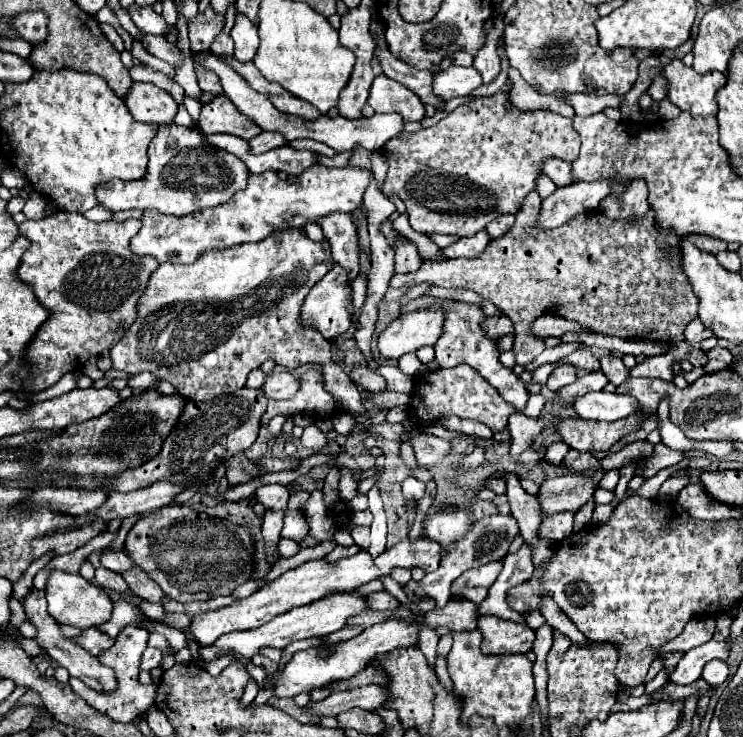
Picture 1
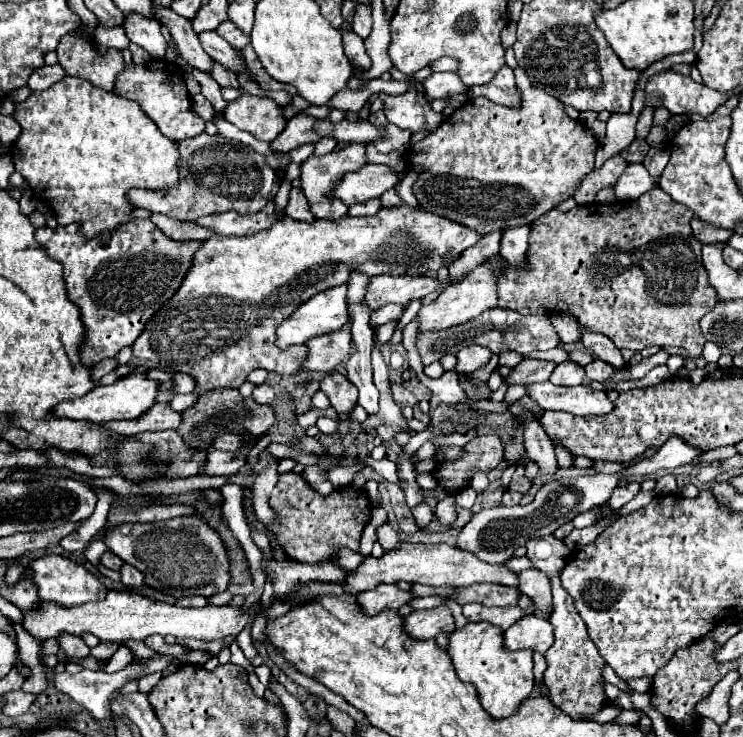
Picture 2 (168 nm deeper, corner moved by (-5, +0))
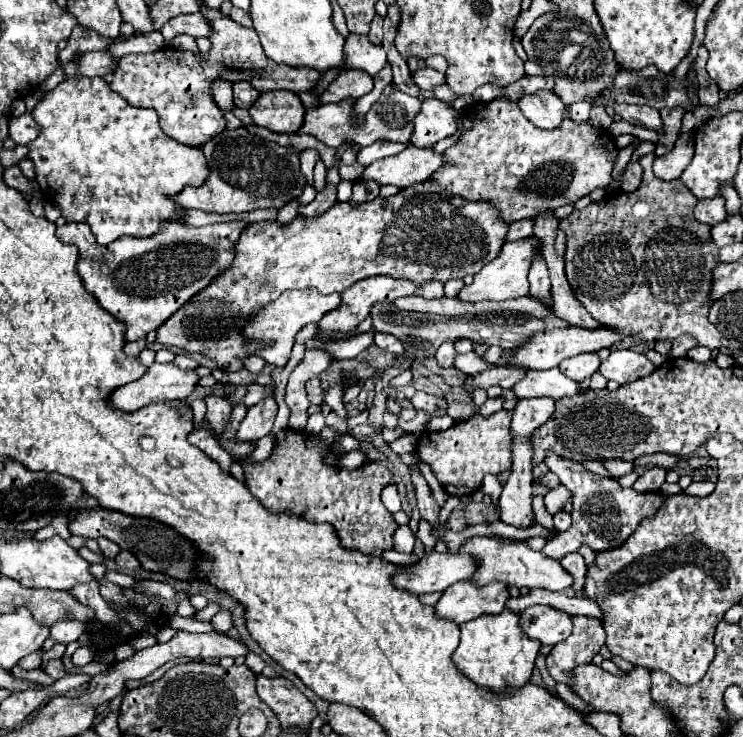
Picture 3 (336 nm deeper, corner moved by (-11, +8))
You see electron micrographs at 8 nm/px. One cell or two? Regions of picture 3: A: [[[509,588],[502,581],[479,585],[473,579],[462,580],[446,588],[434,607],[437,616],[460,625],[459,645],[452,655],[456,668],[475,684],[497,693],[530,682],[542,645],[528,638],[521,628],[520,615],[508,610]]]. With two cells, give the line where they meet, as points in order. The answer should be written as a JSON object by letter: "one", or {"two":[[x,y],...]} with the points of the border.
{"A":{"two":[[506,605],[498,613],[483,613],[459,624]]}}

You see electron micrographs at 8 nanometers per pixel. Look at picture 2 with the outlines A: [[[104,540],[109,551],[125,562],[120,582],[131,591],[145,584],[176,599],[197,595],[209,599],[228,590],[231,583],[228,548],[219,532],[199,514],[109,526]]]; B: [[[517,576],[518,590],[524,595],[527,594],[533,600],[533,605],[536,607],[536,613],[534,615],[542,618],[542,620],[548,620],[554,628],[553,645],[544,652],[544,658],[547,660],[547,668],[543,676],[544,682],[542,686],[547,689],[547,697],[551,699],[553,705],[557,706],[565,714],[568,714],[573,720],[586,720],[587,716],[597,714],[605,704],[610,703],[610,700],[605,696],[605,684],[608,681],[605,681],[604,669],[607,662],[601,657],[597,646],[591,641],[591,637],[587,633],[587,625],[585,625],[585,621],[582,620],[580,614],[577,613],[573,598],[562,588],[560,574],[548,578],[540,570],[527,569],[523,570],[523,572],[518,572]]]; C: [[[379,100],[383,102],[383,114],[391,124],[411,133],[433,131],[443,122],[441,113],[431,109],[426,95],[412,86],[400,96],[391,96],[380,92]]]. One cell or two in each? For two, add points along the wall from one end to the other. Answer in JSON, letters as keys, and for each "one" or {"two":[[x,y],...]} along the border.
{"A":{"two":[[125,563],[134,565],[144,576],[145,583]]},"B":{"two":[[550,578],[552,607],[548,614],[549,620]]},"C":"one"}

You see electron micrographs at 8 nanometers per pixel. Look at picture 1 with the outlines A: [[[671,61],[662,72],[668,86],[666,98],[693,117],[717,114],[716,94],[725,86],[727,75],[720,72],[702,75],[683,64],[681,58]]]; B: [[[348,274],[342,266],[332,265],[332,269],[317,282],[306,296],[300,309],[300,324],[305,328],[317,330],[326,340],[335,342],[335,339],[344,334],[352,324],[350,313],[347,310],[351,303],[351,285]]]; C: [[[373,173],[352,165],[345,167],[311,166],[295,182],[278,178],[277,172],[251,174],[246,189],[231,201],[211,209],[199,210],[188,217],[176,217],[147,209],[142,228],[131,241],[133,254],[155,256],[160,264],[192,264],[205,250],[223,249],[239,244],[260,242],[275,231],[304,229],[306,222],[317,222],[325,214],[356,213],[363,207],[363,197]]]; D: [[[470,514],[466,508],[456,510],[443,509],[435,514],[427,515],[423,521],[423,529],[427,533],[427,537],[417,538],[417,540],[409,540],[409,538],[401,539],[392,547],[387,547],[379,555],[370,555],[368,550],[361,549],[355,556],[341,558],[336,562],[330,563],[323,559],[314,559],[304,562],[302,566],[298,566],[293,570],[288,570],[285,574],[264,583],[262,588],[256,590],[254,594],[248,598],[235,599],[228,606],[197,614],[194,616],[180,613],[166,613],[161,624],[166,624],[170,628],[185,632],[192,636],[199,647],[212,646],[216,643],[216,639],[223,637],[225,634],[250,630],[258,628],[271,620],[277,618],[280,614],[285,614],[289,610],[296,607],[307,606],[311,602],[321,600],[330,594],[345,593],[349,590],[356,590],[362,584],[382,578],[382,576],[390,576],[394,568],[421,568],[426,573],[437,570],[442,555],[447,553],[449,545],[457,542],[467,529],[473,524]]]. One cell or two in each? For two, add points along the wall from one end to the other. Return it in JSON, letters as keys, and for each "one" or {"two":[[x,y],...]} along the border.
{"A":"one","B":"one","C":"one","D":{"two":[[426,538],[436,541],[442,548],[442,554]]}}

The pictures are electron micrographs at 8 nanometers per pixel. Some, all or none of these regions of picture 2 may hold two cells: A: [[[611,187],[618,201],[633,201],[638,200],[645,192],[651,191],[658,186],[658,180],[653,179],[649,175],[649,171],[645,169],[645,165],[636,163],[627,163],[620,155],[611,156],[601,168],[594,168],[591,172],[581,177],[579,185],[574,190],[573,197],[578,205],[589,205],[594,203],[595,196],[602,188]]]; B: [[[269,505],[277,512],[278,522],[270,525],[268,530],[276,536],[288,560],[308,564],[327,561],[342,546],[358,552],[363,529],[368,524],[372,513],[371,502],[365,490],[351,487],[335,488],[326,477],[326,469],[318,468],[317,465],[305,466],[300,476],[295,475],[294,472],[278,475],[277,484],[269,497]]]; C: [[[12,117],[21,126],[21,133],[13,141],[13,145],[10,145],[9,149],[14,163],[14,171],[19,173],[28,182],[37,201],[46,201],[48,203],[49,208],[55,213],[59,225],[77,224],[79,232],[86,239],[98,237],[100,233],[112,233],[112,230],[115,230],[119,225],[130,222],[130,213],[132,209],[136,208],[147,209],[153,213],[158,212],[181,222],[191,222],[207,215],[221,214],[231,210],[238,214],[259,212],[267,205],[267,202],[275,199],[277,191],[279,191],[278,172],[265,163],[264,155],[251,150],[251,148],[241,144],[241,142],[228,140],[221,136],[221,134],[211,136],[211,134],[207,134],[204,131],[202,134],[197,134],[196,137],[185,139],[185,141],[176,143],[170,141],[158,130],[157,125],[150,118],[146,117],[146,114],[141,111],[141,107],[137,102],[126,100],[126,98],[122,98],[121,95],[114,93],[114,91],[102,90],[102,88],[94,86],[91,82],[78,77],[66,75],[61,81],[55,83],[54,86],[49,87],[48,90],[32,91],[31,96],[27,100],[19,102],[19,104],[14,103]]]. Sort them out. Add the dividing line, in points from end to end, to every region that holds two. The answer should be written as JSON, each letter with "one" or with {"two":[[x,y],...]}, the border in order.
{"A":{"two":[[628,163],[616,180],[609,186]]},"B":{"two":[[302,475],[323,496],[336,488]]},"C":{"two":[[176,143],[178,182],[167,188],[131,188],[125,196],[134,208]]}}

